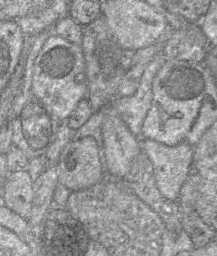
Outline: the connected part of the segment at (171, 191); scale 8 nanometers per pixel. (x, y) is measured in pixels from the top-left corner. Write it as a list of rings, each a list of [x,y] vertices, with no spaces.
[[[151,139],[140,141],[140,149],[150,159],[160,193],[177,201],[180,189],[193,168],[194,148],[187,142],[166,146]]]

